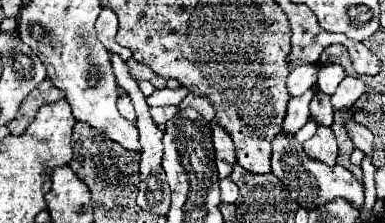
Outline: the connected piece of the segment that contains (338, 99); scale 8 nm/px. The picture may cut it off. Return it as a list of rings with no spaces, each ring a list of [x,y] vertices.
[[[346,75],[342,79],[342,83],[338,85],[336,93],[332,95],[332,107],[334,109],[346,109],[346,107],[352,107],[356,103],[356,99],[364,93],[366,89],[366,83],[360,79],[360,77],[354,77],[354,75]]]

